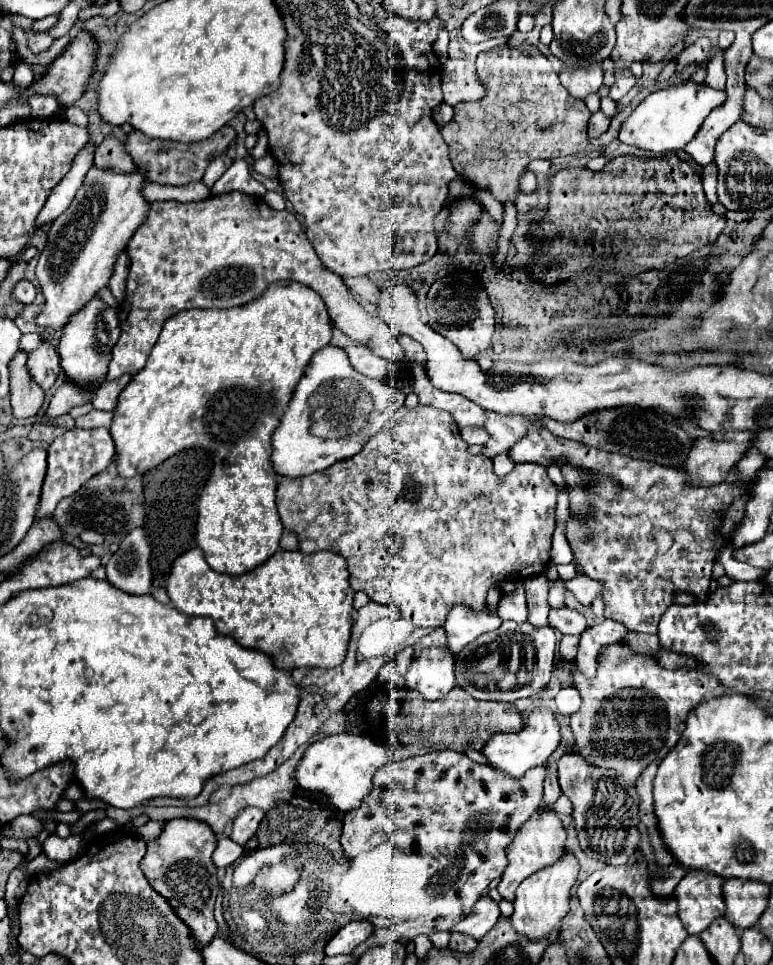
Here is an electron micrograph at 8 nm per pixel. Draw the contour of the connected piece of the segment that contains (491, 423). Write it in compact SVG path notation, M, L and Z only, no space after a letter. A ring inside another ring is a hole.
M484 412L486 414L486 430L492 436L492 440L486 444L486 456L492 458L504 450L510 450L516 440L520 440L528 426L530 426L530 418L526 418L526 422L514 422L512 416L502 416L496 412Z

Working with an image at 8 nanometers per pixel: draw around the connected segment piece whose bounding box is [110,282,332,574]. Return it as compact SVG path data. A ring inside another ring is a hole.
M276 282L272 286L268 286L268 290L264 290L264 294L260 294L260 298L240 306L240 308L230 308L230 310L188 310L188 312L180 312L176 316L172 316L166 324L164 330L160 332L160 338L144 366L144 370L140 370L140 374L136 374L130 384L126 386L126 390L122 390L122 394L118 396L118 406L114 410L114 424L110 428L110 434L114 438L116 444L116 462L118 462L118 472L124 478L136 476L138 472L146 472L156 468L158 464L162 464L166 458L170 458L172 454L178 454L186 448L194 448L200 446L202 450L208 450L212 456L212 470L208 474L208 480L198 496L198 522L196 522L196 542L204 552L204 558L208 562L208 566L216 572L224 572L224 574L244 574L254 570L256 566L260 566L262 562L266 562L276 550L278 550L278 540L282 536L282 522L276 510L276 486L278 486L278 476L276 470L272 466L272 434L276 430L276 426L280 424L280 418L284 416L284 410L288 408L288 402L292 400L292 394L296 390L296 384L300 382L306 364L310 362L310 358L324 346L330 344L332 338L332 322L328 318L326 306L322 302L322 298L312 292L312 288L308 286L300 286L298 282ZM228 498L232 498L232 506L220 506L220 502L228 502Z

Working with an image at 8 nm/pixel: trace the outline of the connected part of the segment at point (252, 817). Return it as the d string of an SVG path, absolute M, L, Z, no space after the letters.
M246 808L242 810L236 820L232 822L232 832L230 832L230 838L240 844L240 846L246 846L254 836L256 836L256 830L258 830L258 824L260 820L264 818L264 812L258 810L258 808Z

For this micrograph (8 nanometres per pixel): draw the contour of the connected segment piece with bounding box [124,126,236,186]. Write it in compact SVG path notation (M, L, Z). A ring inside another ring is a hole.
M222 126L216 134L212 134L212 138L204 138L204 142L190 142L190 144L172 142L172 140L154 140L134 130L126 136L124 146L126 146L126 152L132 156L132 162L144 174L146 180L158 182L158 184L184 186L184 184L202 180L204 170L212 162L212 158L226 152L226 148L230 146L234 138L236 138L236 130L232 126Z

